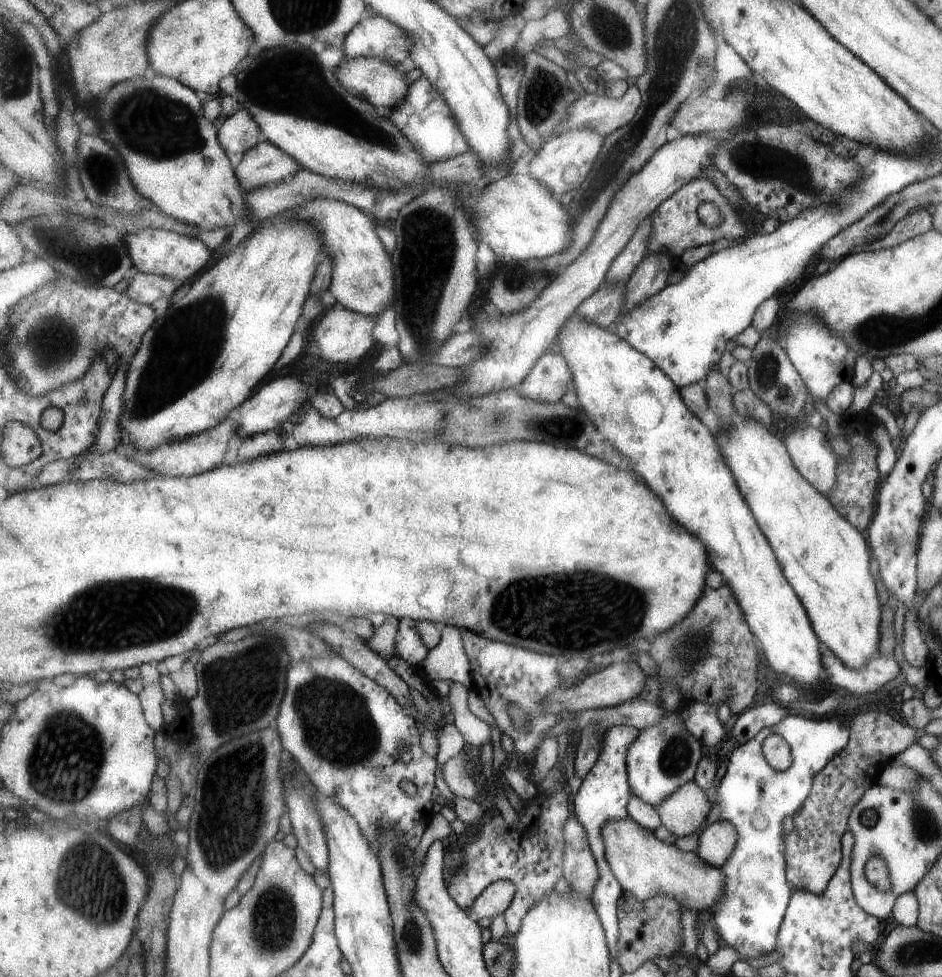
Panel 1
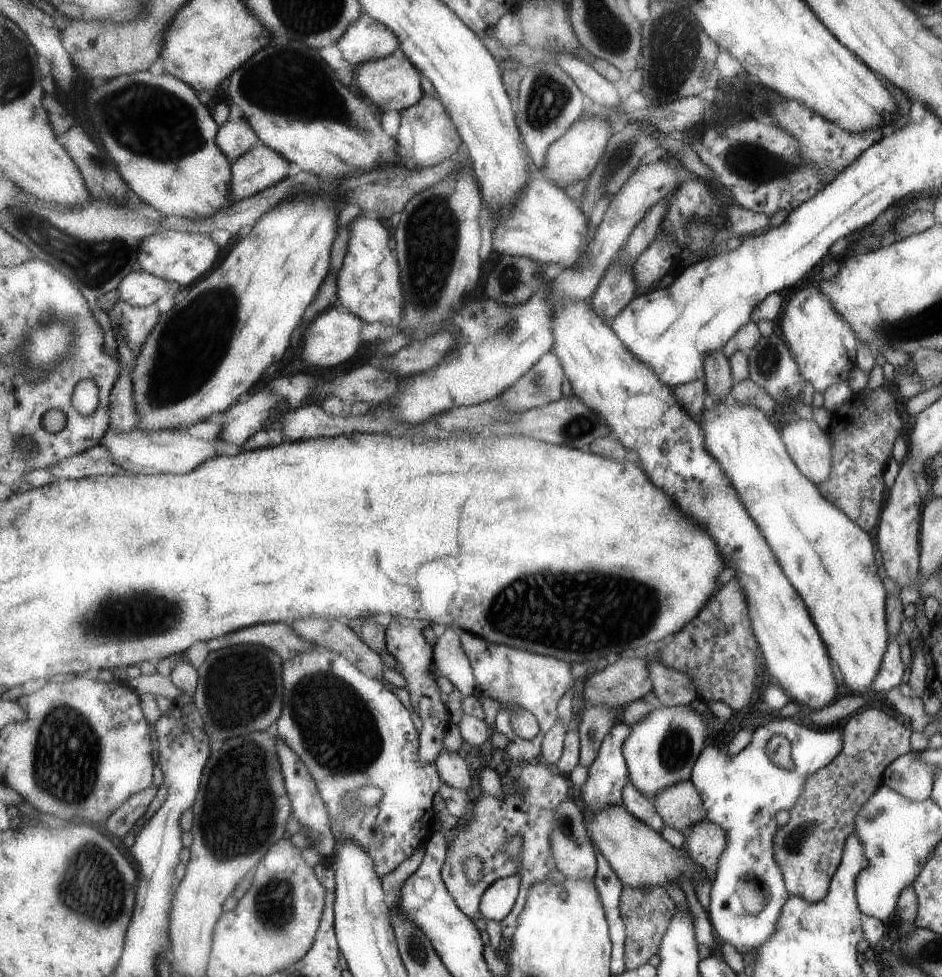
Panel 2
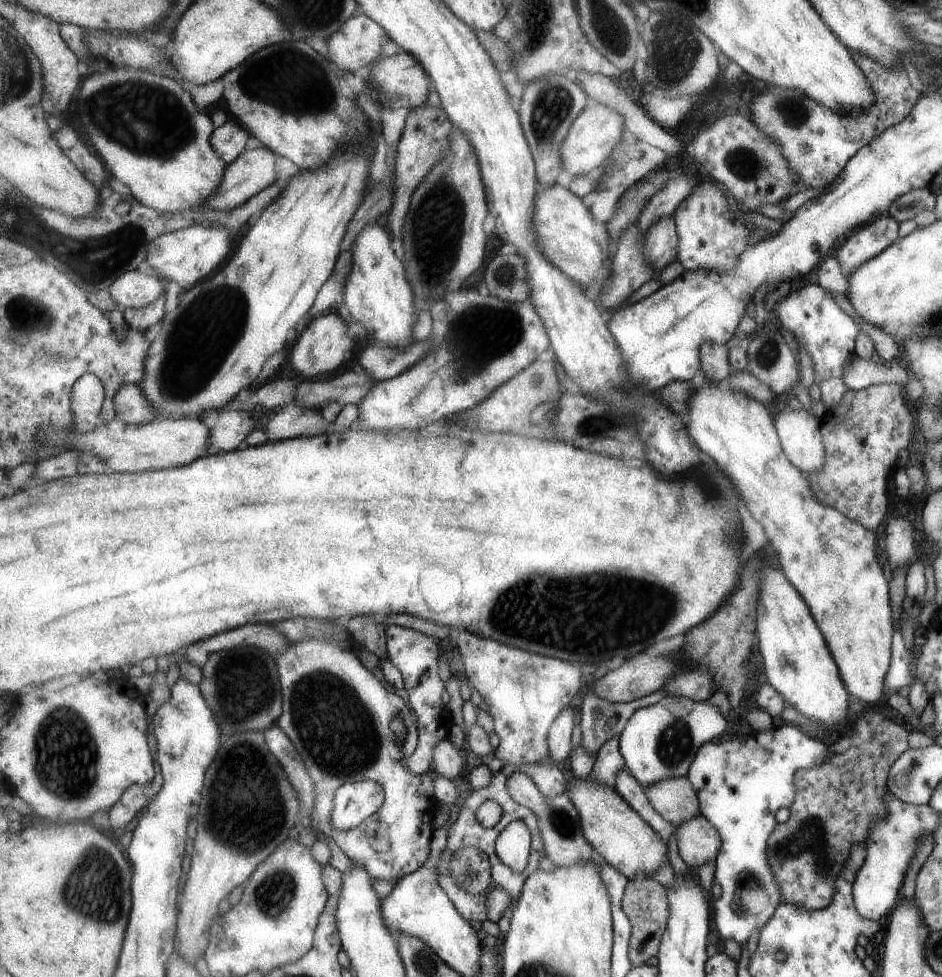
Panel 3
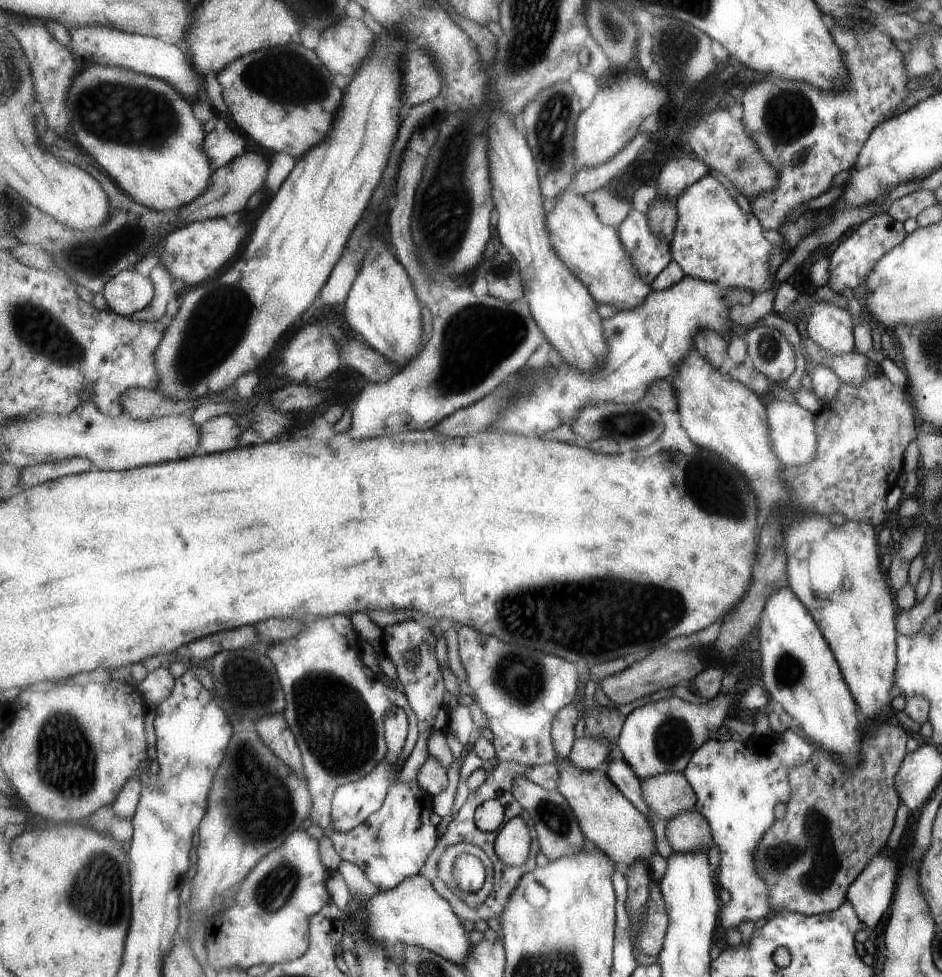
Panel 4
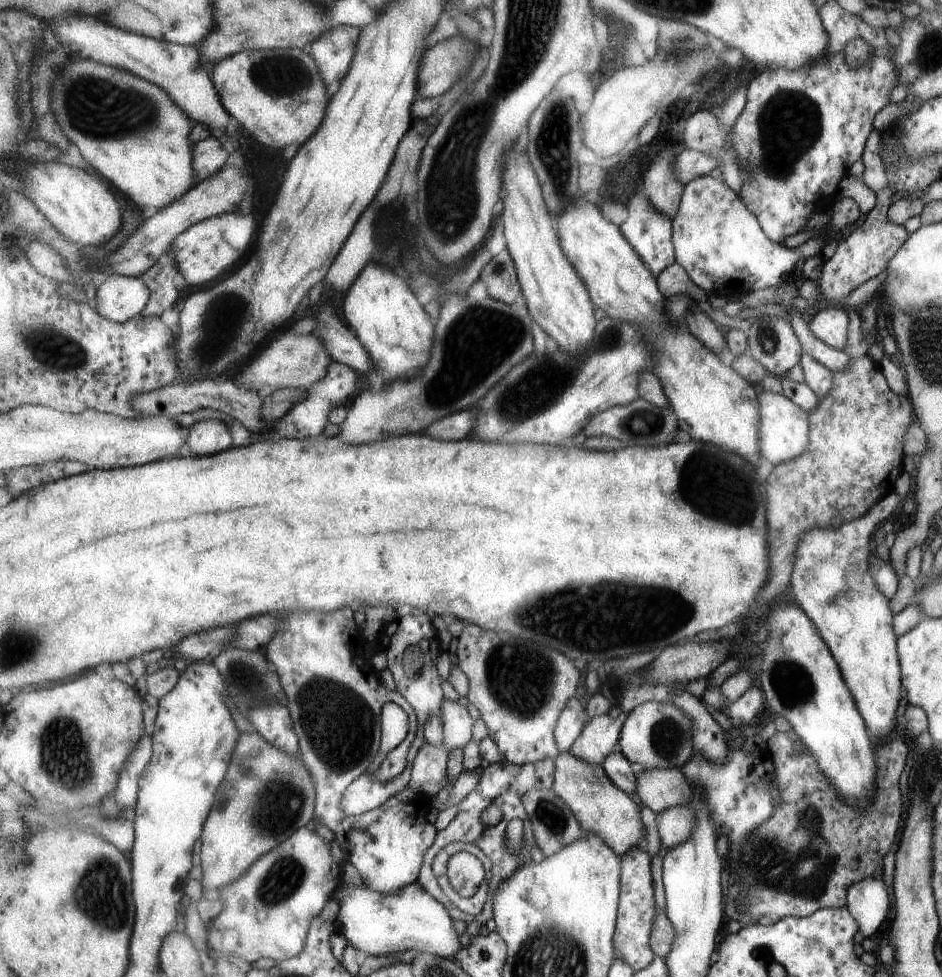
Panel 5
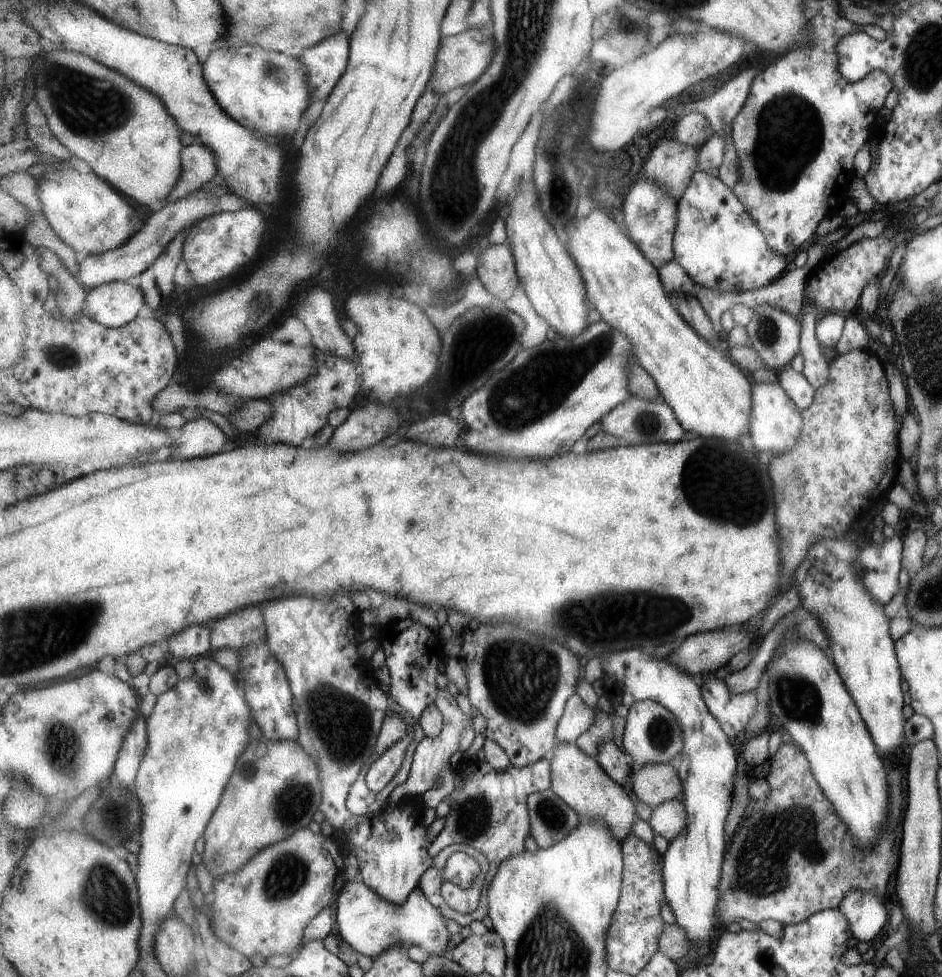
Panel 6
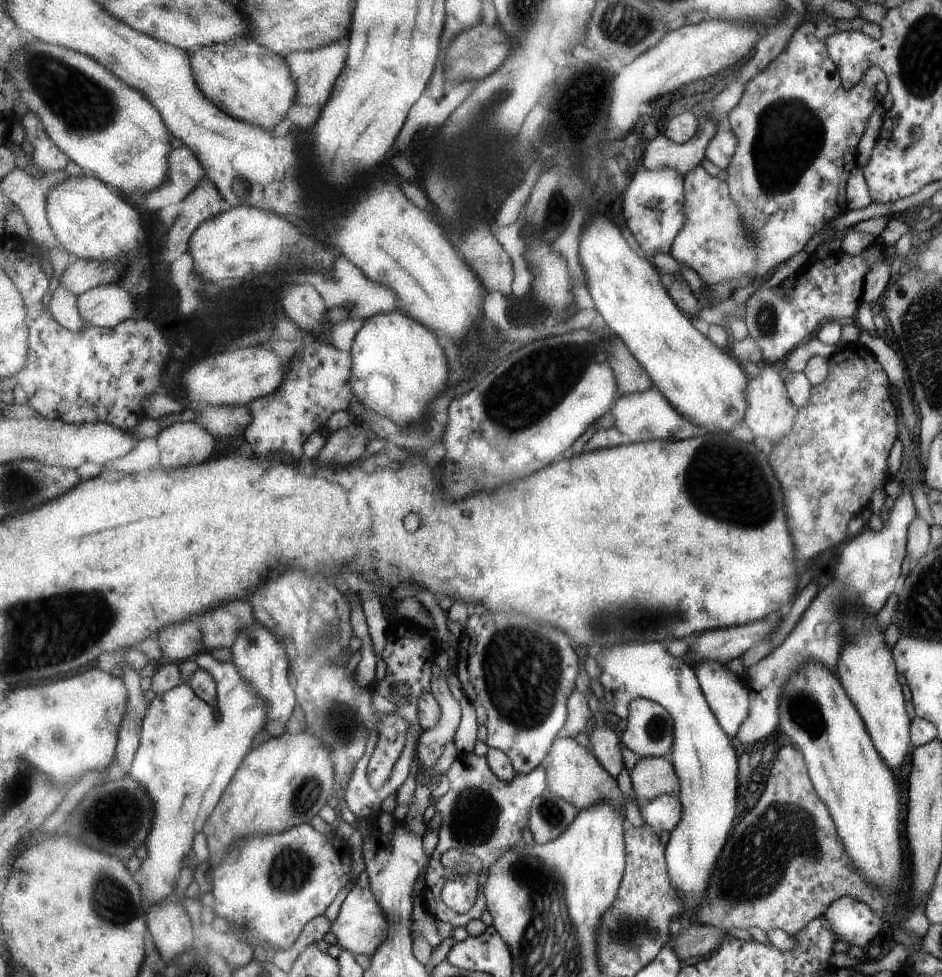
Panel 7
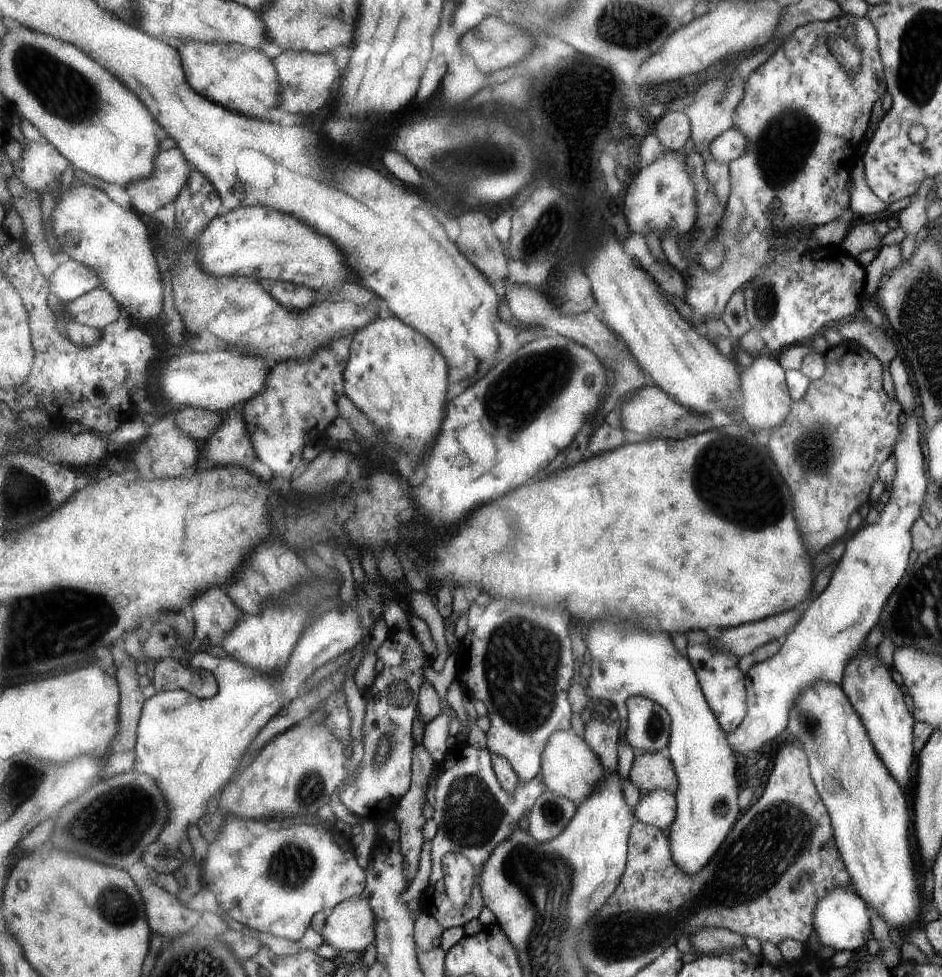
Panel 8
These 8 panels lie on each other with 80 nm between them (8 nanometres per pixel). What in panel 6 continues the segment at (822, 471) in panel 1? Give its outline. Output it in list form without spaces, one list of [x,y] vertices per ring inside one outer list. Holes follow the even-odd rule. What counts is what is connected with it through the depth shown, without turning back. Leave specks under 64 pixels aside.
[[[755,383],[750,440],[757,444],[759,450],[786,455],[796,445],[802,427],[800,409],[780,383]]]

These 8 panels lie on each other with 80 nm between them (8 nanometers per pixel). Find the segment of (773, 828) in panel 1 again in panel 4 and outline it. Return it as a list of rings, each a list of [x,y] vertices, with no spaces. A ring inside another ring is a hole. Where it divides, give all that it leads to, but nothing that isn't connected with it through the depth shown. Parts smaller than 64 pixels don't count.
[[[792,727],[782,733],[782,739],[776,735],[767,738],[759,738],[747,735],[743,741],[717,742],[709,740],[705,746],[701,746],[693,755],[684,770],[685,776],[692,783],[698,796],[695,810],[708,818],[712,826],[714,841],[721,848],[719,867],[717,868],[717,882],[720,887],[730,893],[730,901],[722,904],[720,912],[720,924],[729,930],[737,929],[743,922],[759,922],[761,918],[768,920],[774,913],[770,902],[770,886],[768,882],[758,873],[755,862],[755,850],[761,844],[765,833],[773,826],[775,819],[775,806],[781,803],[787,804],[791,798],[792,783],[790,782],[790,770],[797,765],[802,765],[812,757],[815,746],[809,744],[809,740],[802,738],[793,732]]]

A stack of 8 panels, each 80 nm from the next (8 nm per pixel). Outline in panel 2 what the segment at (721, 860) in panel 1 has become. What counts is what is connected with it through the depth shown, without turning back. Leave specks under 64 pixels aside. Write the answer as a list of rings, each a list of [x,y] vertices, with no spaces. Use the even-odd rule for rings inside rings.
[[[713,821],[699,823],[687,832],[685,850],[689,856],[704,870],[709,884],[716,879],[721,855],[728,845],[726,830]]]

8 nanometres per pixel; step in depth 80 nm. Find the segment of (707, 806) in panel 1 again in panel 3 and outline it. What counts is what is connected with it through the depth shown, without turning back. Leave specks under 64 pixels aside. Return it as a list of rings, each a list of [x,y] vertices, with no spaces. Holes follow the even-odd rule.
[[[687,775],[659,781],[646,793],[654,808],[677,828],[702,814],[698,792]]]

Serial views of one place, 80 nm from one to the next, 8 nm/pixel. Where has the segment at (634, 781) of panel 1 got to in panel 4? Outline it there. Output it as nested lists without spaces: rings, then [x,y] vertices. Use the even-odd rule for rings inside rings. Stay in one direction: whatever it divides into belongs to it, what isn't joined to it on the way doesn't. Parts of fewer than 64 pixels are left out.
[[[735,688],[726,695],[719,694],[706,703],[696,705],[670,696],[631,706],[617,740],[619,755],[633,767],[635,774],[642,780],[671,771],[684,772],[696,750],[723,726],[725,718],[733,715],[732,711],[739,697],[734,692]]]

